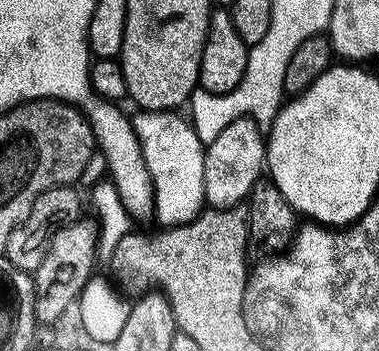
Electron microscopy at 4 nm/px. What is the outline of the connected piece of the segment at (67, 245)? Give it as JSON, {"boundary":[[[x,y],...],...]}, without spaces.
{"boundary":[[[78,220],[55,231],[48,245],[48,254],[38,271],[33,274],[35,280],[35,321],[40,327],[55,326],[67,313],[76,309],[83,296],[83,290],[97,274],[99,257],[99,232],[94,221]]]}

